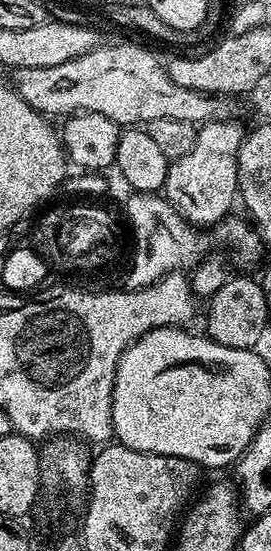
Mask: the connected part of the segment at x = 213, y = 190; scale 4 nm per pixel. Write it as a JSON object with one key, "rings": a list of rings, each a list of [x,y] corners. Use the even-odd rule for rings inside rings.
{"rings":[[[231,118],[200,124],[191,153],[174,159],[169,164],[167,181],[163,188],[164,198],[194,228],[212,228],[222,222],[232,212],[229,210],[233,207],[233,199],[235,203],[238,198],[237,154],[247,131],[237,122],[236,118]]]}

